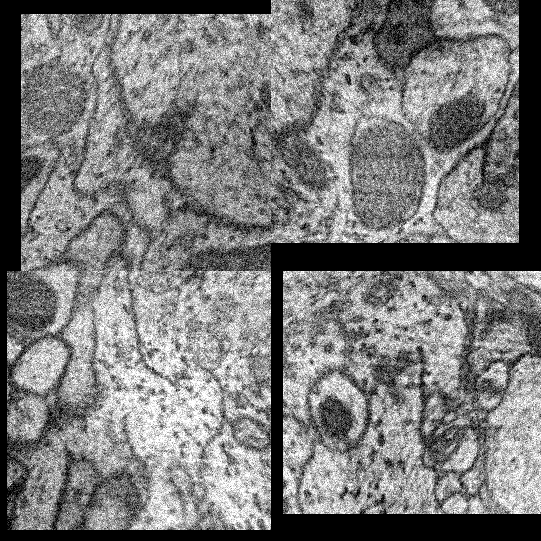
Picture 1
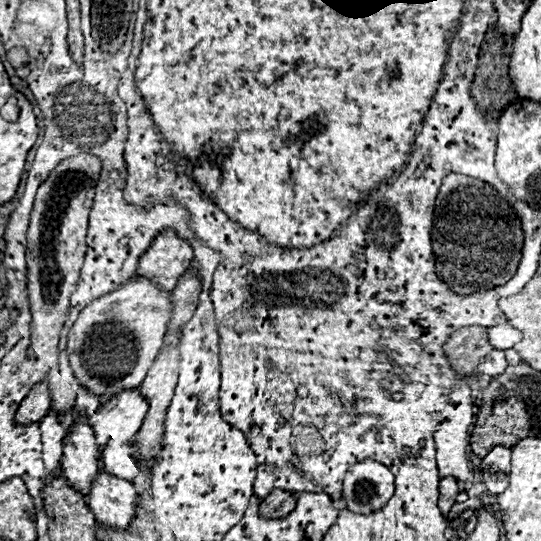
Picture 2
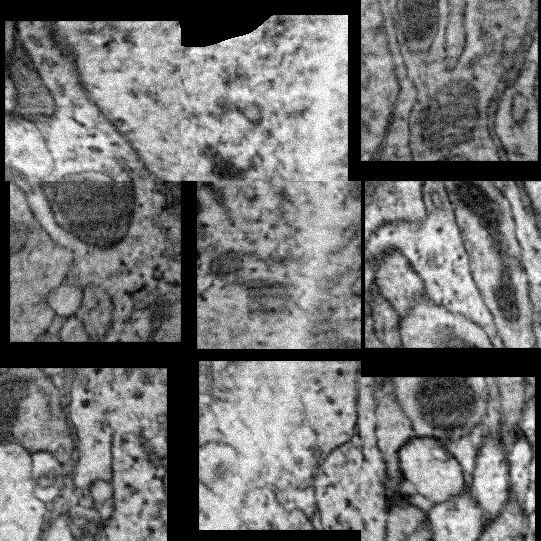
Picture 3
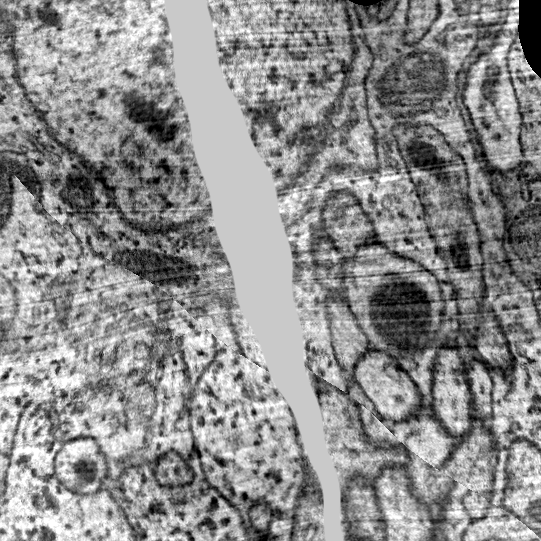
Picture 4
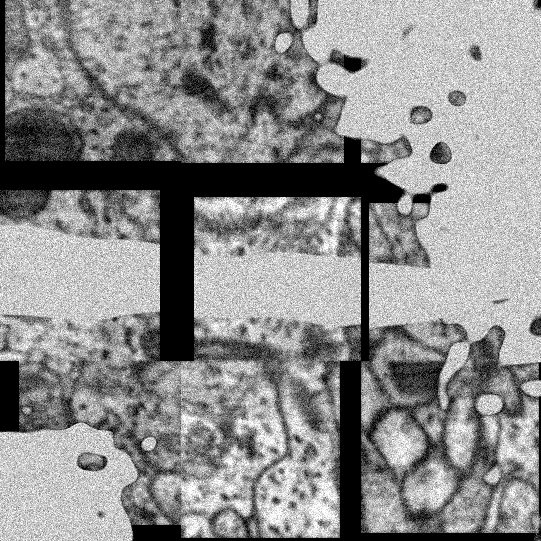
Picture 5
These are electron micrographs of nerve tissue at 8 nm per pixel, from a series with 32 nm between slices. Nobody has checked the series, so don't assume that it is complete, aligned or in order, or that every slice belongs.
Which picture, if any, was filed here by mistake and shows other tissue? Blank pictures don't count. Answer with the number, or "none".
none

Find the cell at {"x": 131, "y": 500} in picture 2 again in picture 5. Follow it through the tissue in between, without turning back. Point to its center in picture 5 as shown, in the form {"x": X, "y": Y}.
{"x": 427, "y": 490}

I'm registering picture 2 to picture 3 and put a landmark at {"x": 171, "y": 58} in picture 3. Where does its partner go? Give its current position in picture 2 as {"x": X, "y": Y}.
{"x": 362, "y": 44}

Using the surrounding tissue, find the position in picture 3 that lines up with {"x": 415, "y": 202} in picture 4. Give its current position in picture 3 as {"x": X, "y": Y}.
{"x": 460, "y": 249}

